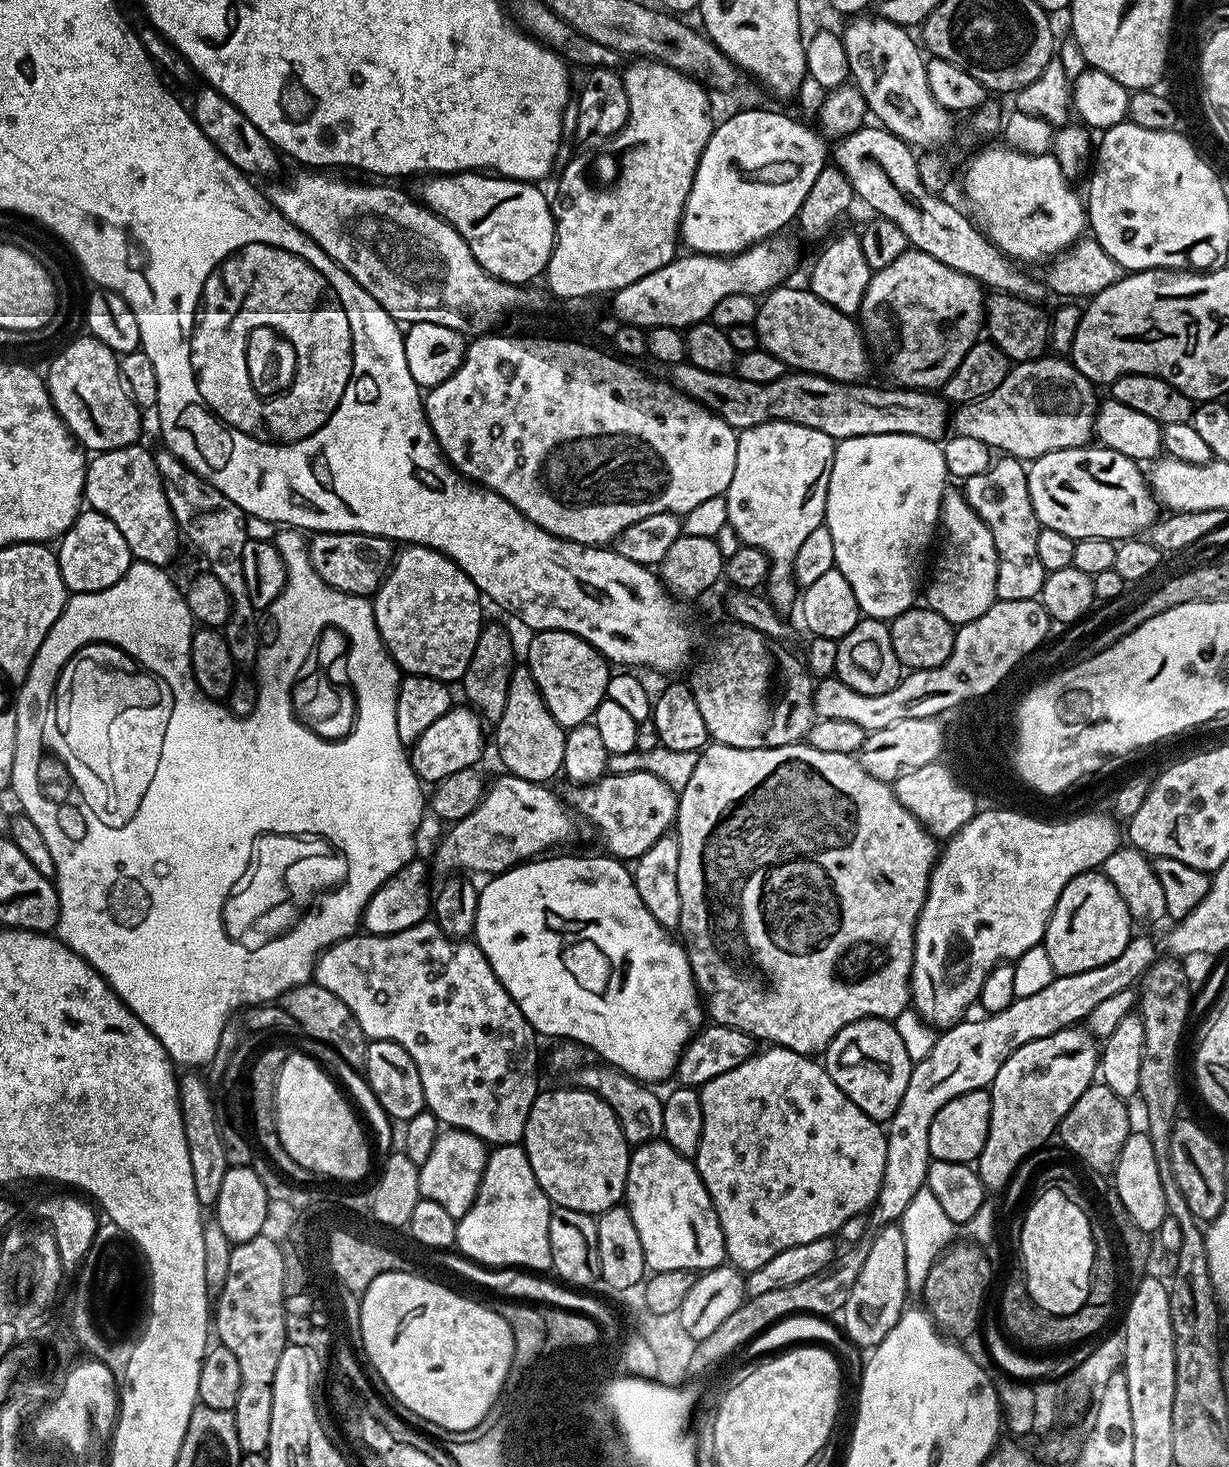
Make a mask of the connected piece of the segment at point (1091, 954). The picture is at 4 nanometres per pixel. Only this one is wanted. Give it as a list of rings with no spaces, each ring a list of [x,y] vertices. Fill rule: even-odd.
[[[1093,870],[1078,874],[1062,890],[1058,902],[1054,906],[1054,914],[1046,926],[1046,934],[1042,941],[1042,947],[1050,958],[1050,966],[1057,976],[1066,974],[1082,974],[1082,970],[1094,970],[1094,966],[1106,966],[1106,962],[1114,962],[1122,950],[1126,950],[1129,940],[1134,935],[1134,921],[1126,902],[1122,902],[1122,894],[1105,876],[1103,871]]]

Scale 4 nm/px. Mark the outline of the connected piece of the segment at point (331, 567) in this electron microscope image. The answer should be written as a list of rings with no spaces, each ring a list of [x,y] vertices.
[[[317,532],[308,540],[308,553],[322,582],[355,596],[375,594],[394,563],[393,541],[361,532]]]

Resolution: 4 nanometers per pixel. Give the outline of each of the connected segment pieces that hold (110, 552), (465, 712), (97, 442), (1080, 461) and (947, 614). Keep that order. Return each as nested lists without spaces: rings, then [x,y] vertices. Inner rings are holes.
[[[91,510],[81,511],[68,531],[59,537],[59,544],[56,557],[62,570],[62,582],[69,593],[106,590],[126,574],[133,562],[130,546],[126,546],[126,538],[122,538],[118,526],[114,526],[110,518]]]
[[[454,706],[438,722],[433,722],[411,745],[410,759],[416,777],[422,782],[435,786],[441,780],[450,778],[450,774],[458,774],[458,770],[476,768],[479,765],[480,755],[484,752],[484,728],[479,712],[471,707]],[[429,780],[429,781],[428,781]]]
[[[83,334],[72,340],[52,360],[46,371],[48,393],[56,413],[76,443],[89,453],[109,452],[137,443],[142,409],[132,399],[120,374],[120,360],[101,340]]]
[[[1103,446],[1067,448],[1042,454],[1027,465],[1030,502],[1041,528],[1059,530],[1061,534],[1066,534],[1066,538],[1075,541],[1082,538],[1106,538],[1119,542],[1139,537],[1158,519],[1156,495],[1148,487],[1145,473],[1140,473],[1140,468],[1141,465],[1126,458],[1126,454],[1118,454],[1118,450]]]
[[[949,490],[944,493],[940,500],[940,523],[942,525],[942,540],[944,545],[940,548],[940,553],[936,556],[936,565],[932,568],[932,577],[928,580],[928,600],[927,607],[934,609],[946,622],[953,626],[959,626],[966,622],[974,622],[974,618],[982,618],[986,610],[996,603],[996,575],[998,574],[998,562],[996,561],[996,551],[994,550],[994,536],[982,518],[966,502],[963,491]]]

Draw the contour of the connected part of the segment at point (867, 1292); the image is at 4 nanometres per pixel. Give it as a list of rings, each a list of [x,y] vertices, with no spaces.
[[[899,1223],[886,1224],[875,1231],[876,1236],[870,1239],[870,1254],[858,1274],[858,1282],[854,1282],[850,1290],[850,1298],[846,1298],[842,1313],[844,1335],[861,1350],[876,1348],[882,1338],[894,1330],[894,1322],[898,1322],[910,1299],[906,1278],[906,1242],[902,1238]]]

